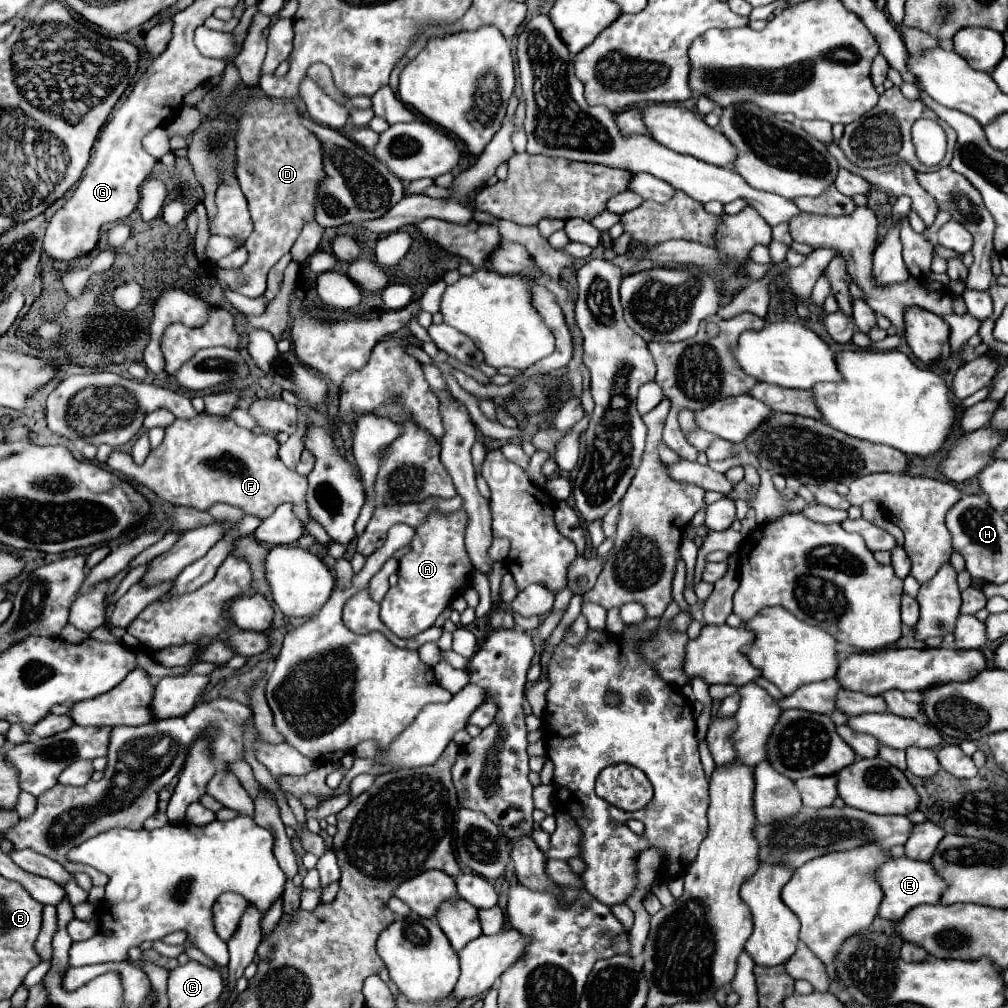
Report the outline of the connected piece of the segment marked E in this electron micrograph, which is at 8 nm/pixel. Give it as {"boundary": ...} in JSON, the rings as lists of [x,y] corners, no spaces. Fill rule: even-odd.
{"boundary":[[[891,858],[877,870],[875,878],[885,894],[879,908],[879,916],[893,922],[899,922],[915,906],[939,904],[941,894],[947,888],[947,882],[943,882],[943,878],[935,872],[935,868],[929,862],[919,862],[911,858]]]}

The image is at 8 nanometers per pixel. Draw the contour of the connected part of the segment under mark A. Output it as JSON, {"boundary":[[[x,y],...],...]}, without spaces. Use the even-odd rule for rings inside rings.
{"boundary":[[[463,510],[449,516],[431,512],[429,520],[417,528],[411,552],[399,562],[399,584],[389,590],[381,602],[381,620],[399,638],[413,638],[431,628],[457,592],[461,594],[467,586],[471,578],[471,560],[465,550],[465,524],[467,516]]]}

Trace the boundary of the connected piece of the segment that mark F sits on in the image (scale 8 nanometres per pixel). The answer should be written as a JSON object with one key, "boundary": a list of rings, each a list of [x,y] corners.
{"boundary":[[[201,412],[199,416],[191,420],[175,420],[171,426],[165,428],[163,442],[149,452],[147,460],[143,464],[135,464],[131,452],[117,452],[113,450],[107,466],[115,472],[125,474],[129,480],[135,480],[147,488],[151,488],[157,496],[163,500],[177,504],[177,506],[191,506],[197,510],[207,510],[217,502],[231,504],[243,508],[247,514],[255,514],[257,518],[265,520],[271,516],[277,508],[277,502],[291,502],[295,504],[295,514],[303,520],[303,524],[309,520],[309,510],[305,502],[307,492],[307,478],[299,476],[297,472],[291,472],[285,468],[285,464],[277,456],[279,442],[271,434],[257,434],[253,430],[239,428],[231,418],[219,418],[211,416],[207,412]]]}

